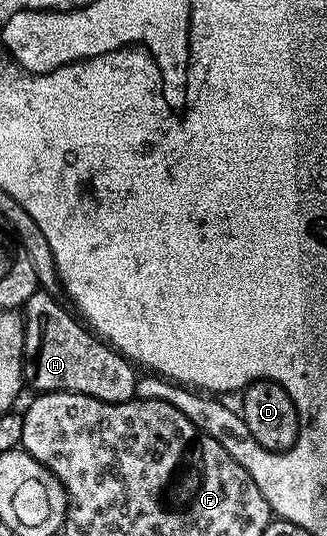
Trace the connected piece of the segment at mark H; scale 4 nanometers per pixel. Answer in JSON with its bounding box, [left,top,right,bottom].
[22,288,137,402]

